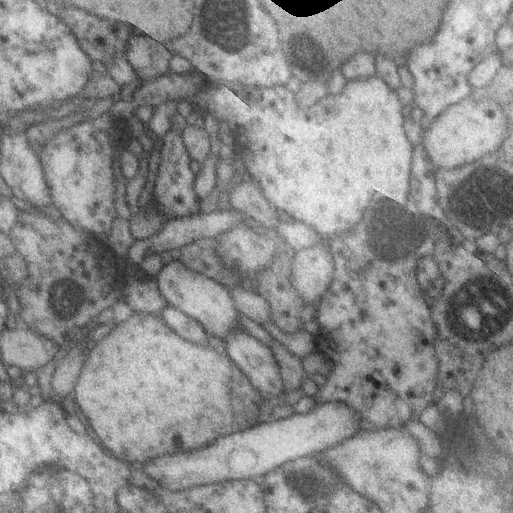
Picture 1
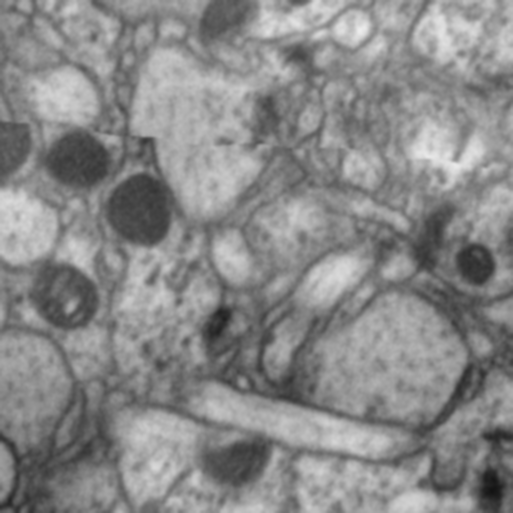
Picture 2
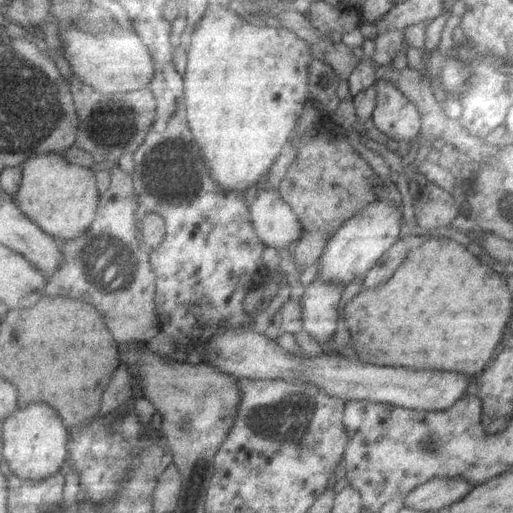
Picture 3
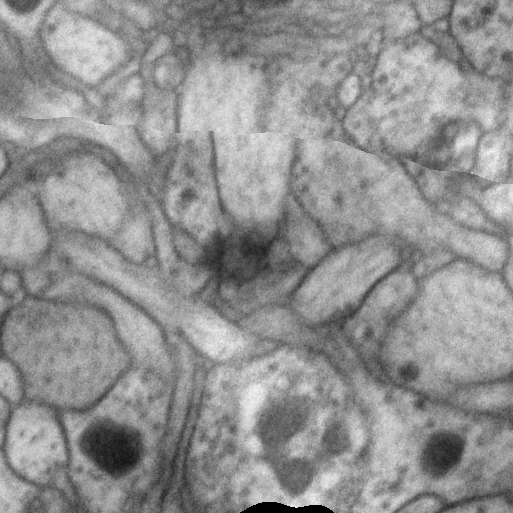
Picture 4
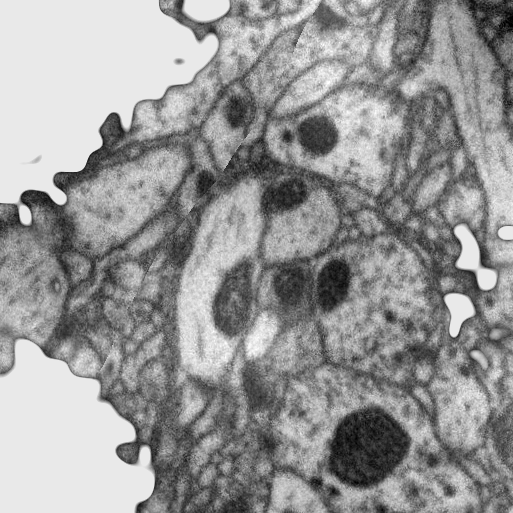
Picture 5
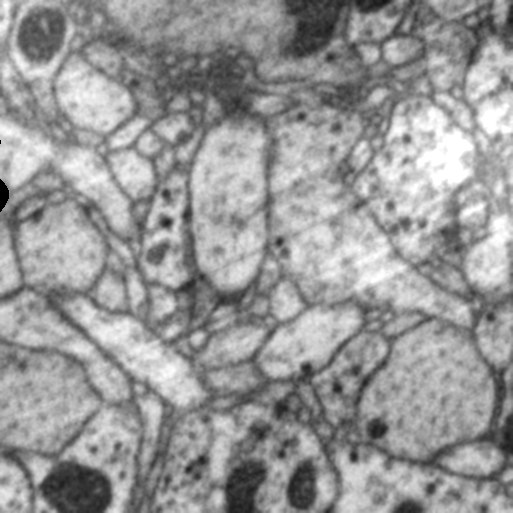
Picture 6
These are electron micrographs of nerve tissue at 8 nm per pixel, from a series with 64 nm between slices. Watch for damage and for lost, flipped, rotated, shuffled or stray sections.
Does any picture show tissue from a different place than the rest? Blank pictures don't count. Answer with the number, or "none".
5

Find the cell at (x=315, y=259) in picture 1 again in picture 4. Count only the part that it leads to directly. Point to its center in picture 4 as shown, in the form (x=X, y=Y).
(x=307, y=239)

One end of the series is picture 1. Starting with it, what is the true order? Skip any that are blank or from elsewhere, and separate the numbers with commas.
1, 2, 3, 4, 6

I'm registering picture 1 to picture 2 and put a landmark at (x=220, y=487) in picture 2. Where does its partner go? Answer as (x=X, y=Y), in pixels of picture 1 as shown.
(x=329, y=509)

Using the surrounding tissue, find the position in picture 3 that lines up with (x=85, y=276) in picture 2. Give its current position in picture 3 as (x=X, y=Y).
(x=123, y=240)

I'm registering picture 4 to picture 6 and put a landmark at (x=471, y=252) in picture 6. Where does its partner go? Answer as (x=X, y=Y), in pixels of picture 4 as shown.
(x=498, y=191)

